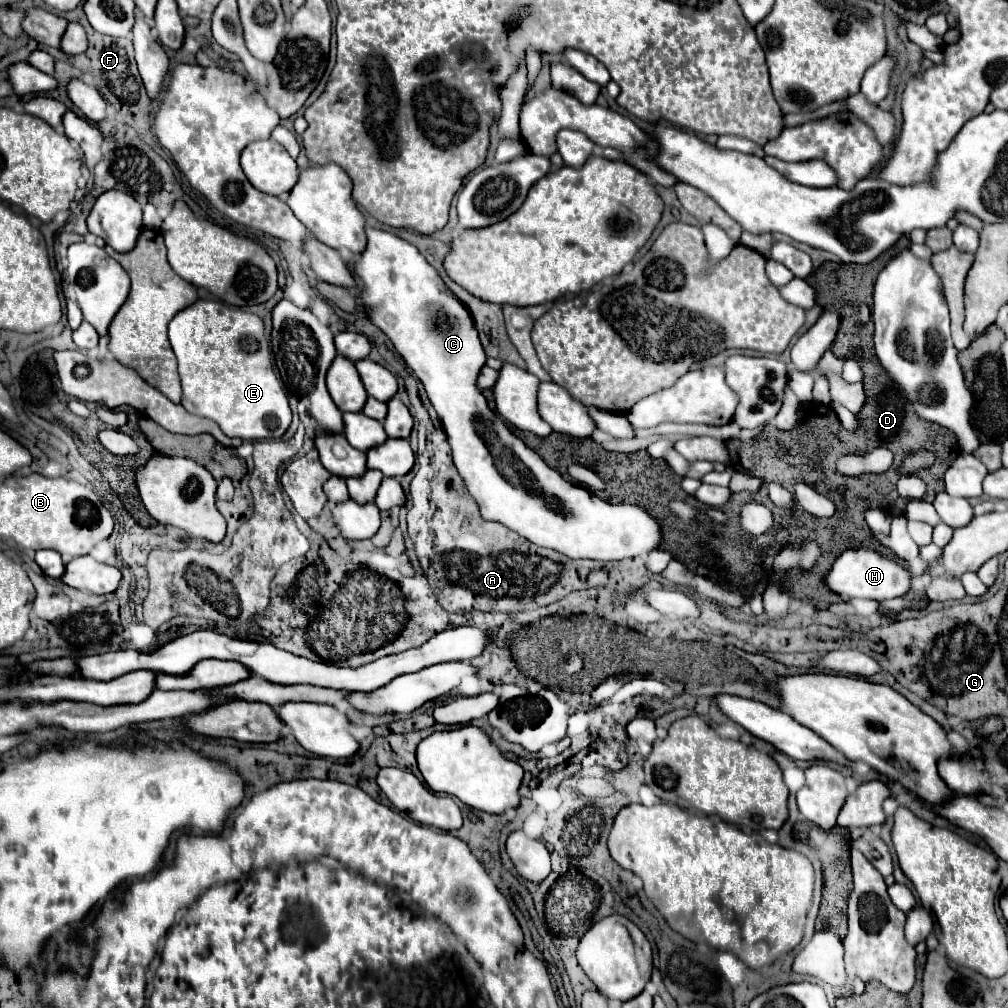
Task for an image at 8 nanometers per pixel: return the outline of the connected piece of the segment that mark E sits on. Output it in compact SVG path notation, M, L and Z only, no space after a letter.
M196 300L192 306L180 310L168 328L172 350L178 358L178 372L182 382L182 406L196 416L214 420L222 432L230 438L242 440L274 440L280 438L292 420L288 396L282 388L282 380L274 372L272 354L264 336L264 322L260 316L224 304L220 300Z

